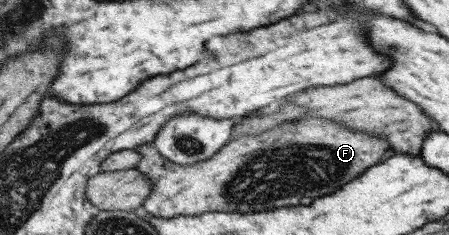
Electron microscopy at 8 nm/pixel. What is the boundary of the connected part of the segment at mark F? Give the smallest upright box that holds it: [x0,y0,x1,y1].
[133,116,389,219]

